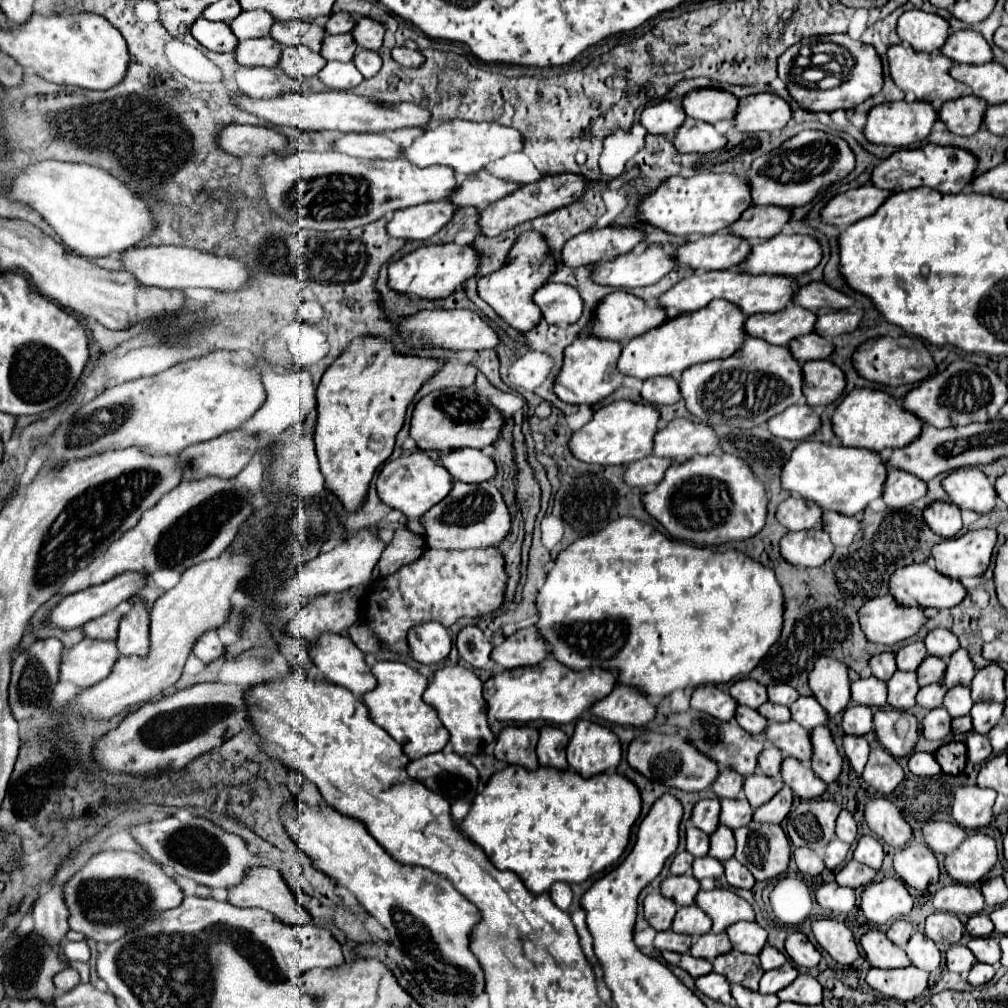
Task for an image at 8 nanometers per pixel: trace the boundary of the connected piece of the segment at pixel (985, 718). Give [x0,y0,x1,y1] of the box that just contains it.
[971,702,1005,734]

